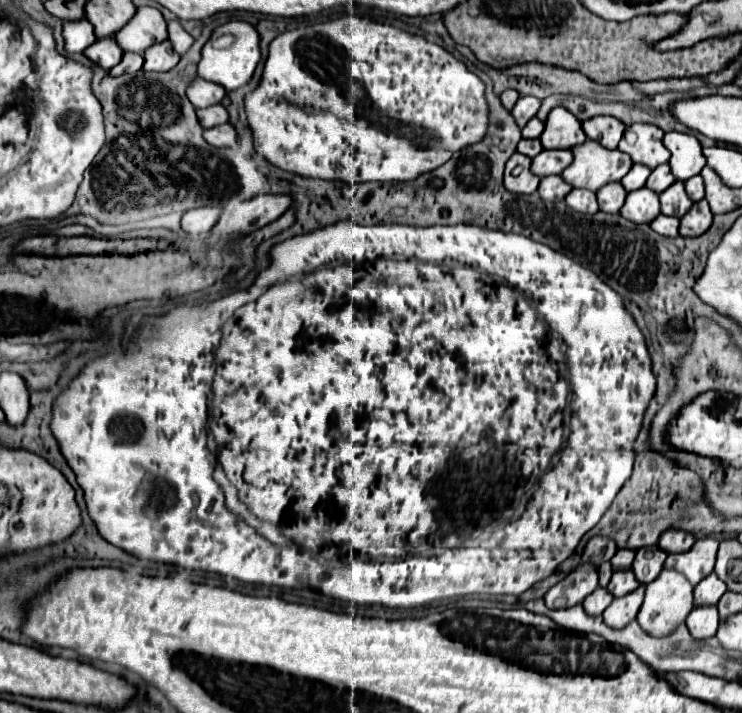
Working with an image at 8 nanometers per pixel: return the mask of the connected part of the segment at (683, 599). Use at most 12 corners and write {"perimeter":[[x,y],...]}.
{"perimeter":[[674,572],[646,584],[638,624],[666,638],[692,612],[692,586]]}

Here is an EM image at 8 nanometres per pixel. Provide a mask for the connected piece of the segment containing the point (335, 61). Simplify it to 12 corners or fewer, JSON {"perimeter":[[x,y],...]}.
{"perimeter":[[358,16],[284,32],[244,98],[308,178],[412,180],[486,134],[482,80]]}

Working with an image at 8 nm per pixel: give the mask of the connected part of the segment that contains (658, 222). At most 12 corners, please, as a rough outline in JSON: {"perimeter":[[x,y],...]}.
{"perimeter":[[676,216],[654,218],[652,230],[668,238],[678,236],[680,220]]}

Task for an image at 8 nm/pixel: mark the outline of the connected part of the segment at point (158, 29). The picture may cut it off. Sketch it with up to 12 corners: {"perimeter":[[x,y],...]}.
{"perimeter":[[142,6],[116,34],[124,52],[144,54],[168,38],[160,10]]}

